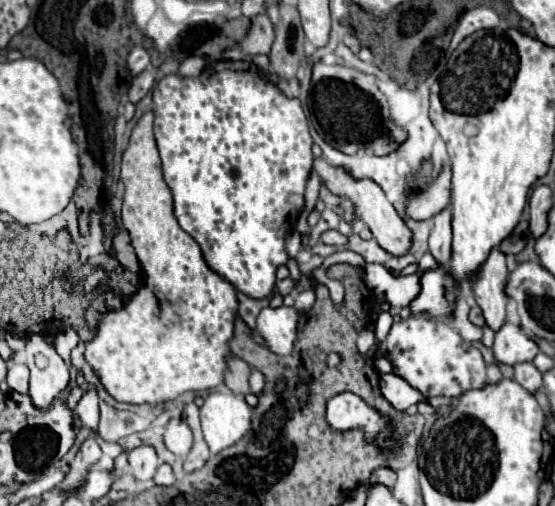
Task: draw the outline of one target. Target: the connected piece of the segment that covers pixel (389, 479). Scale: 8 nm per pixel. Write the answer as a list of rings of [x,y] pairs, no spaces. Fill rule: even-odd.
[[[377,468],[377,470],[371,474],[371,478],[369,478],[369,486],[383,484],[385,488],[393,488],[395,478],[397,478],[397,474],[395,474],[393,470],[389,470],[389,468]]]

